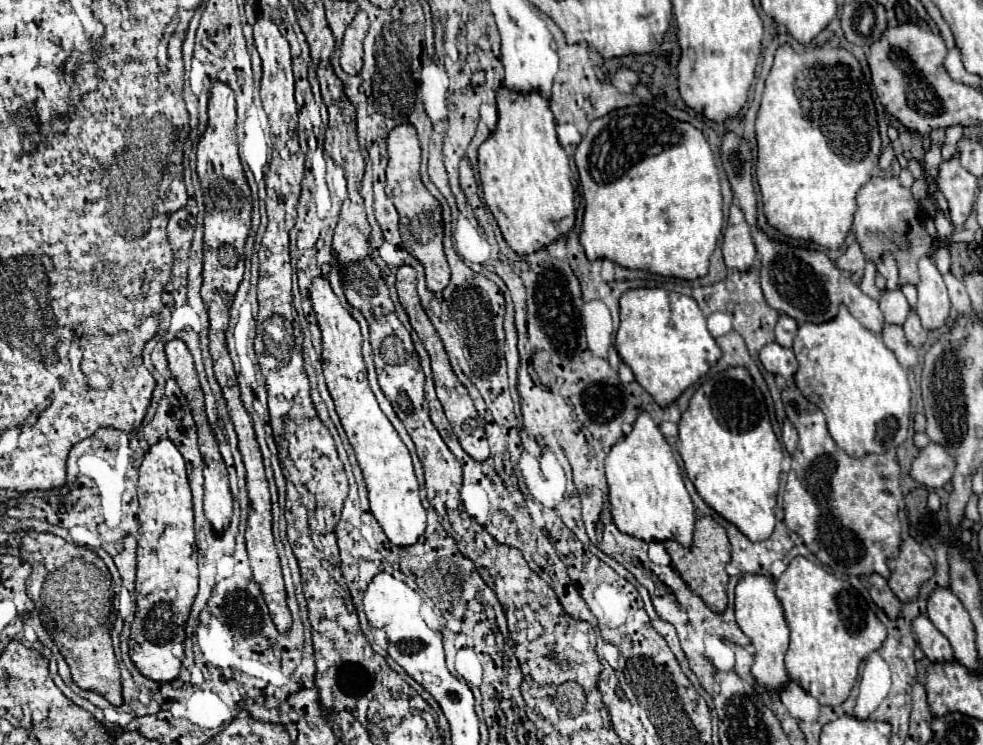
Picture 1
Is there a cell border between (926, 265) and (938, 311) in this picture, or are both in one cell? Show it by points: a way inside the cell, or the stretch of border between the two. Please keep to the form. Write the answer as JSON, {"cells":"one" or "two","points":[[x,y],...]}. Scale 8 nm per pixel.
{"cells":"one","points":[[931,289]]}

